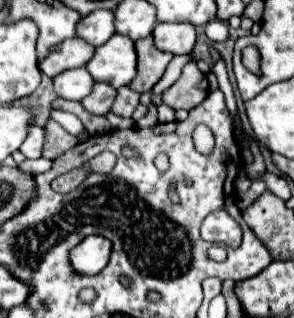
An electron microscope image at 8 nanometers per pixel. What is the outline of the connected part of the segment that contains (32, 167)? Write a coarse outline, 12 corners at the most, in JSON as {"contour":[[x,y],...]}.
{"contour":[[24,160],[18,170],[36,176],[52,166],[50,160]]}

